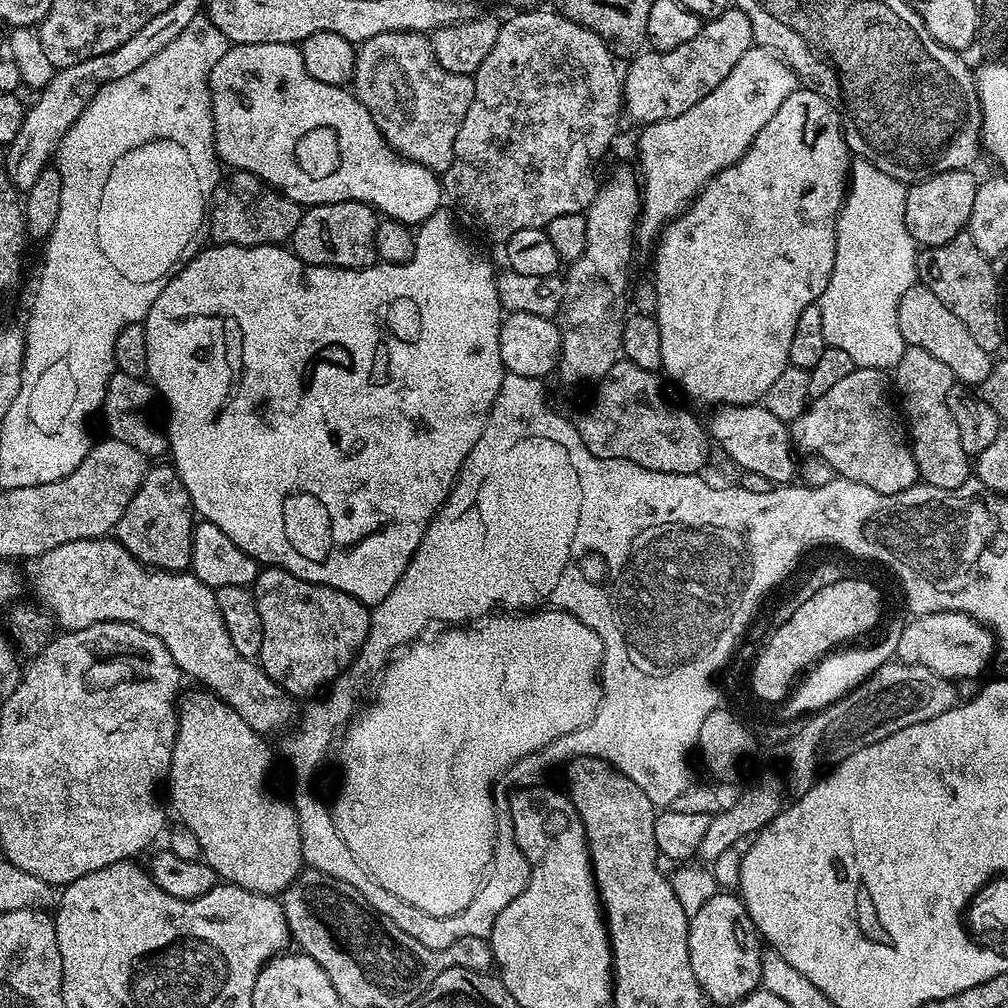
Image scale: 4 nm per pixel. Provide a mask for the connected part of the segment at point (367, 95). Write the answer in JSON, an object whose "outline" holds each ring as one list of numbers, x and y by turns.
{"outline":[[425,33,374,34,374,38,356,48,356,72,350,84,362,106,370,110,384,142,399,156,403,156,405,160,418,162,431,172,437,174,447,172,454,158,454,138,458,138,458,126,462,126,466,110,470,110,476,82,472,76,450,74,450,70,442,70,442,66,438,66,432,53,431,39]]}

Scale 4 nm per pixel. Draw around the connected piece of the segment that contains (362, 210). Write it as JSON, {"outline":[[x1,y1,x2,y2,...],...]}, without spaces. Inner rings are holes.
{"outline":[[347,200,305,207,290,241,291,251,314,266,370,268,377,263,376,225,378,213,368,204]]}

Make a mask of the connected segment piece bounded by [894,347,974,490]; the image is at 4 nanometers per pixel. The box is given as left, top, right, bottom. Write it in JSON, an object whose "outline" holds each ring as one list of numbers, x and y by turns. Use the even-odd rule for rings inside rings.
{"outline":[[905,347,902,358,894,369,896,384,904,392,904,422,913,457,917,462,919,479,942,490,954,490,962,486,974,472,966,450,962,450,962,438,950,412,949,392,956,379,948,366,921,347]]}

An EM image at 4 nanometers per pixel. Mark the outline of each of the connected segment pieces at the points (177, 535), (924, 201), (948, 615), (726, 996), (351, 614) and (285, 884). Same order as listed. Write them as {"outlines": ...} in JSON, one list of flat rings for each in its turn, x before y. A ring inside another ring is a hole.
{"outlines":[[[160,463,164,464,149,467,142,486,138,486,134,498,130,498,130,506,126,506,126,514,116,523,114,536,141,564,162,572,186,572,192,562,192,499,171,463]],[[946,170,907,185,906,230,924,248,942,246,968,227,978,176,972,170]],[[931,612,911,619,905,623,902,638,898,638,895,659,901,664,926,666,926,670,934,670,942,678,961,682,982,675,992,660,992,651,997,651,998,645,987,626,964,612]],[[717,890,688,921,690,966,705,997,716,1004,731,1006,755,988,761,987,762,941,739,895]],[[264,566,261,567,257,573,254,585,254,595,256,597,256,605,258,606,258,618,262,618,262,650,258,657,258,663,260,667,263,668,265,674,267,674,275,684,285,688,285,690,294,698,312,696,319,688,321,688,321,690,327,689,329,685,351,666,352,660,355,658,357,652,359,652,360,647,368,640,370,622,372,621,369,605,358,602,358,598,354,598,342,590,334,590,330,586,322,586,321,584,311,584,281,568]],[[196,690,193,696,183,697,178,708,178,719,180,725,176,731,176,741,174,742,174,754,172,755,172,767,169,768,166,777,166,788,172,791,172,808,180,815,179,823,185,828,194,830,194,835,198,838,200,854,205,864,209,864,215,870,217,877,221,881,229,884,237,884,240,888,245,888,251,892,257,892,263,896,276,896,287,890,296,877,300,875,305,867,304,855,302,854,302,838,300,837,300,827,298,826,298,814,295,807,287,799,280,800,276,792,268,785,268,779,272,776,272,752,268,749,269,741,260,736,250,726,246,726,246,721,242,719,242,714,238,710,231,708,224,700,218,699,207,690]]]}

